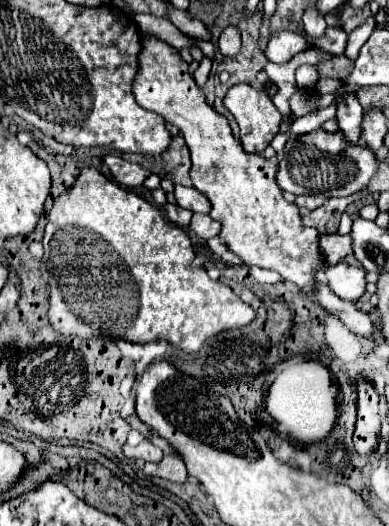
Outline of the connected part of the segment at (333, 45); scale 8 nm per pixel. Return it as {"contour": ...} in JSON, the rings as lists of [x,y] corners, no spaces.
{"contour":[[[328,27],[324,37],[318,41],[318,47],[330,55],[342,55],[346,49],[346,41],[348,41],[348,37],[342,29]]]}

